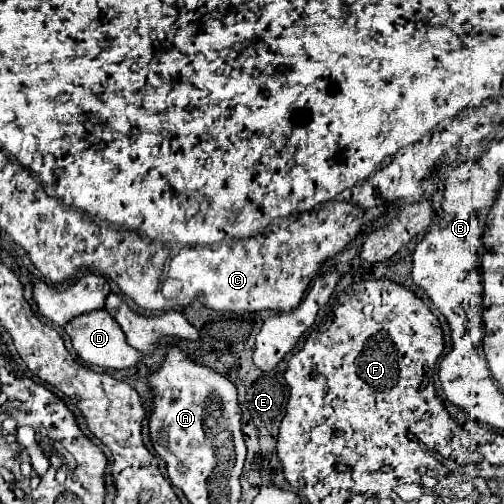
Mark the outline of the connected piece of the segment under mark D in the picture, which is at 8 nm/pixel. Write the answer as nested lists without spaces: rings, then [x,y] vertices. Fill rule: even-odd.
[[[105,309],[83,313],[75,319],[71,319],[63,329],[69,335],[69,341],[75,349],[75,353],[87,365],[97,365],[103,369],[127,369],[127,367],[133,367],[141,359],[141,351],[133,349],[125,341],[121,327],[117,325],[117,321],[113,321],[113,317],[109,317],[109,313],[105,313]]]

